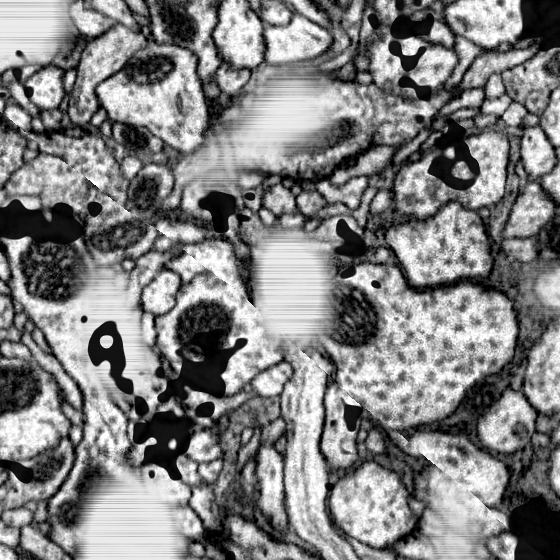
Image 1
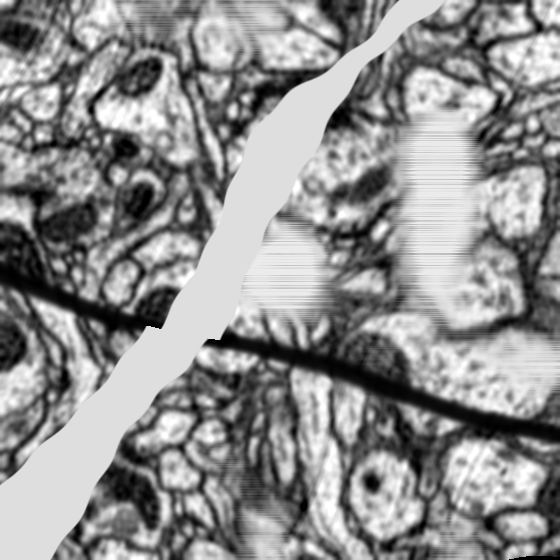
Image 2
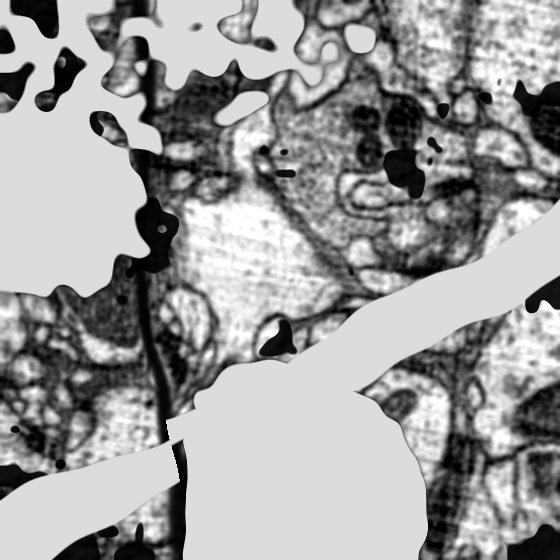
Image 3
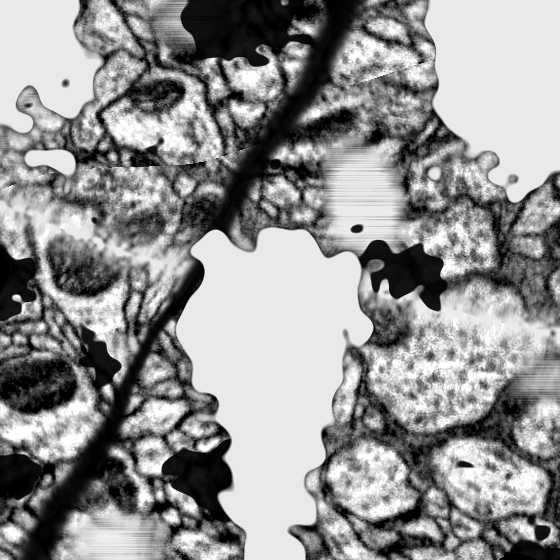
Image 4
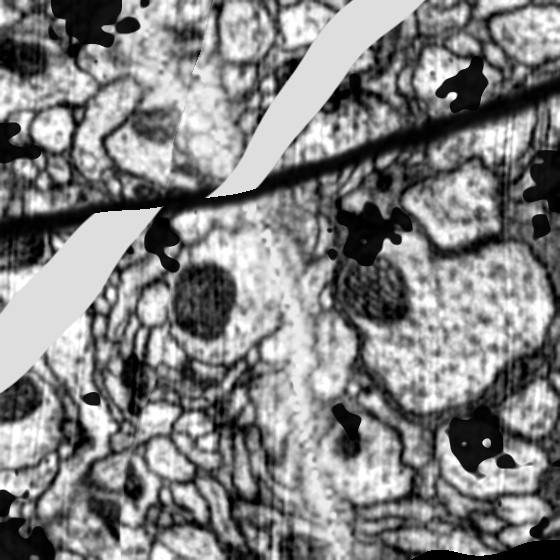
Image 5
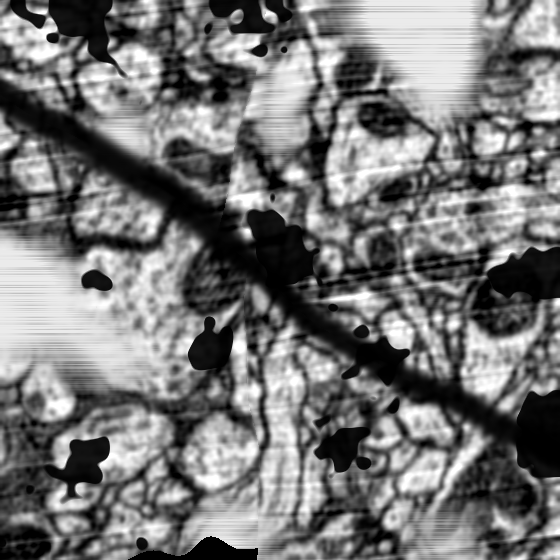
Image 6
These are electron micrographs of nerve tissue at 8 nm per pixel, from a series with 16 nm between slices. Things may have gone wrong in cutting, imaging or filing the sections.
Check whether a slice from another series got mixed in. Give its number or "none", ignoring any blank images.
3

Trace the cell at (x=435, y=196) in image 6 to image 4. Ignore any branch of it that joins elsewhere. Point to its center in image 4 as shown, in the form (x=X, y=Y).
(x=140, y=214)

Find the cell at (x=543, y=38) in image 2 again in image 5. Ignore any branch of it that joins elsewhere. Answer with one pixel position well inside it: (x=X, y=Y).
(x=532, y=34)

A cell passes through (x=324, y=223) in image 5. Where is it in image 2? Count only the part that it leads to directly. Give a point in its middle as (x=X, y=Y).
(x=323, y=329)

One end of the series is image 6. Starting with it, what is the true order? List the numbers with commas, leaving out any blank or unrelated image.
6, 1, 4, 2, 5

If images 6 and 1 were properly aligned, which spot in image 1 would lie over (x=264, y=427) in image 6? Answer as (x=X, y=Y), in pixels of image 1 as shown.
(x=321, y=438)

